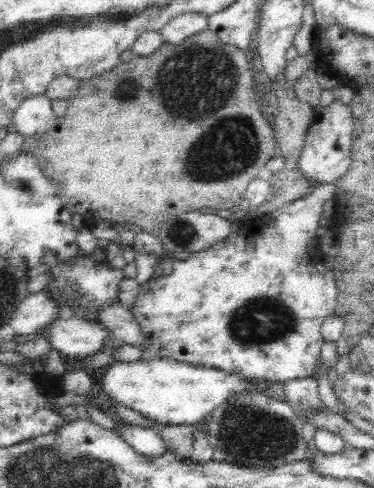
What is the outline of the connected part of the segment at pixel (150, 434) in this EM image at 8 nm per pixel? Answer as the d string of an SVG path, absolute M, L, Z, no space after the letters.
M117 420L114 428L118 428L114 432L142 456L159 458L168 449L158 427L141 427Z

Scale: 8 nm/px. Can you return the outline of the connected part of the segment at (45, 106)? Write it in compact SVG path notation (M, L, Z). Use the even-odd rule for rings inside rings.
M46 93L23 99L13 114L13 126L27 139L41 136L56 122L51 98Z

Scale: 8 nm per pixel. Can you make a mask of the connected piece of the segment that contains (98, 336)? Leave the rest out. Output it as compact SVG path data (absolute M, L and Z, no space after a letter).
M74 316L54 319L36 332L37 336L46 335L50 350L57 350L64 358L88 356L98 352L109 334L104 325Z

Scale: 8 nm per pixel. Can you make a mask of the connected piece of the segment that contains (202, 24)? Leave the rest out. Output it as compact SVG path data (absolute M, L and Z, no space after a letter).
M198 13L179 14L162 27L161 35L165 43L178 46L181 41L205 31L208 28L207 17Z

